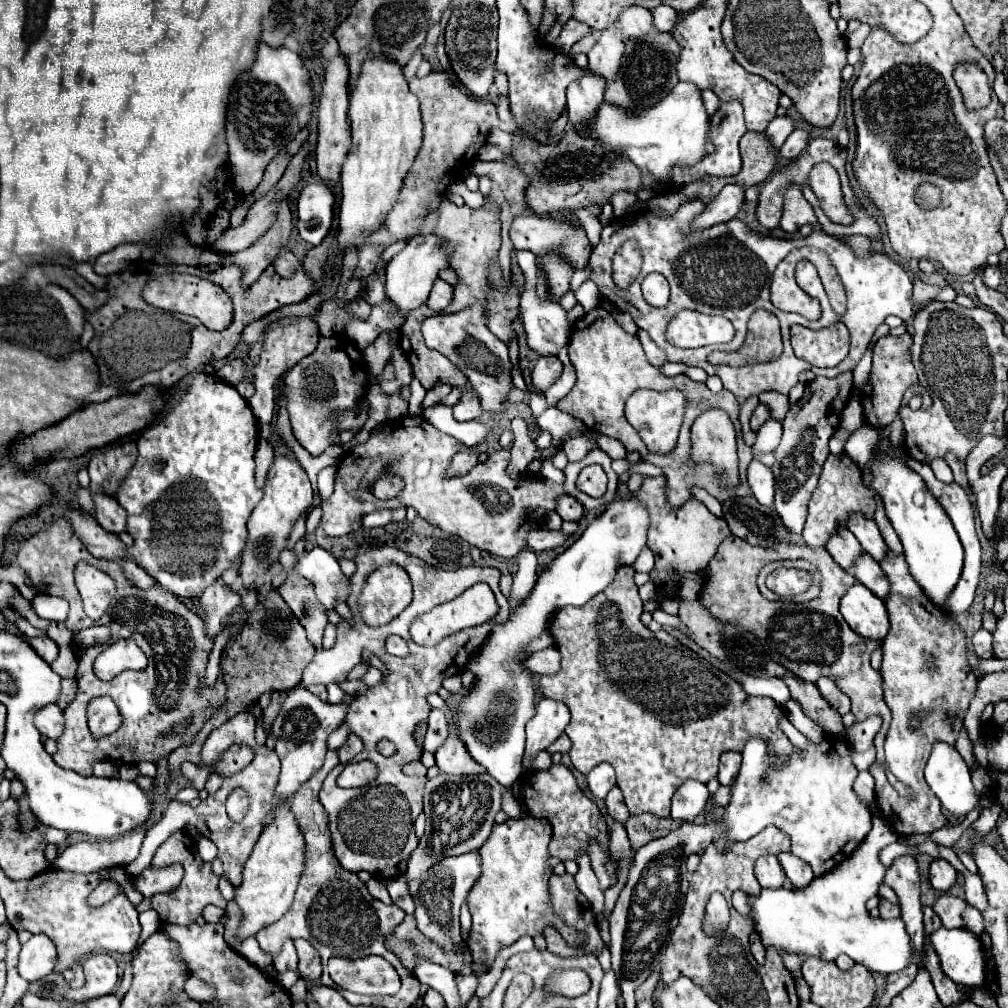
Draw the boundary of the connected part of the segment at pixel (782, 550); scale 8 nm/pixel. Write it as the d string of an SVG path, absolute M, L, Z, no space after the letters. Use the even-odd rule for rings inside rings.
M726 538L716 556L712 558L712 562L708 564L708 578L706 578L706 584L704 584L704 590L700 594L700 600L710 608L710 612L726 622L736 622L736 626L742 626L746 630L752 630L762 644L770 646L770 656L780 662L784 668L792 670L792 674L800 676L802 680L806 682L816 682L820 676L828 676L836 682L836 686L850 698L852 702L852 714L856 716L856 722L862 722L866 720L868 716L880 716L882 718L882 728L878 730L876 738L874 738L874 746L876 746L876 760L878 762L886 762L884 760L884 740L886 740L886 732L888 732L888 726L890 726L890 710L884 702L884 696L882 696L882 678L880 678L880 672L874 670L870 666L870 654L878 648L878 642L876 640L866 640L866 638L860 638L854 630L850 630L850 626L844 622L838 606L840 606L840 598L848 592L848 588L856 584L856 578L844 570L840 570L840 566L836 566L836 562L832 562L832 556L824 550L824 548L808 548L808 546L798 546L794 542L774 542L772 546L750 546L748 542L740 540L740 538ZM794 558L806 558L808 562L816 564L820 574L822 574L822 582L820 582L820 596L816 600L810 600L806 602L804 606L802 604L786 604L786 602L770 602L766 600L760 590L758 590L758 584L756 584L756 578L758 578L758 572L768 564L768 562L774 562L774 560L794 560Z

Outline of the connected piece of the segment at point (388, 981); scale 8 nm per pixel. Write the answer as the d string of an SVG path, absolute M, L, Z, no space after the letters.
M332 956L328 972L334 983L348 991L362 995L393 995L400 990L396 970L378 956L348 960Z

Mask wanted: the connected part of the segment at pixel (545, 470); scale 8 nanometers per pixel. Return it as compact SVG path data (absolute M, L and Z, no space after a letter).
M544 458L542 460L542 476L552 480L552 482L564 482L563 471L554 467L551 458Z

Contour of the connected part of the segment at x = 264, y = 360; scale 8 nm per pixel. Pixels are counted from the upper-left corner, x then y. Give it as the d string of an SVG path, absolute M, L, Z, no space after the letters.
M310 316L296 318L296 322L290 324L272 324L268 332L264 334L264 348L260 352L260 360L256 364L256 394L250 398L250 410L262 424L270 424L274 414L274 386L280 380L280 376L292 368L296 362L300 362L304 356L312 354L316 350L318 342L318 326L316 320Z

